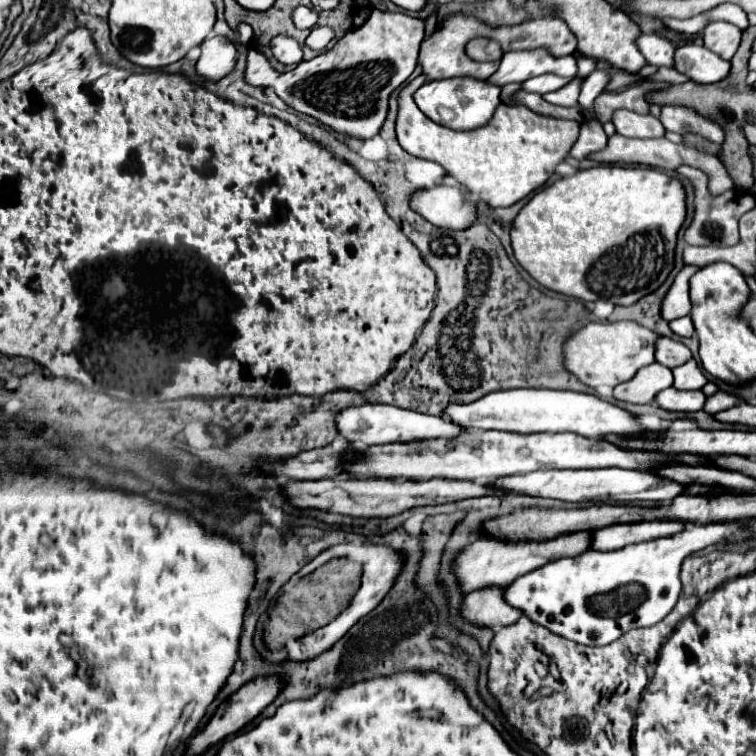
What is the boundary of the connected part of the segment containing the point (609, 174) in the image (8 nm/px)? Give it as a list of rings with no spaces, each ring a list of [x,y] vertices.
[[[599,165],[591,169],[577,171],[571,177],[557,179],[553,185],[545,187],[543,191],[535,193],[529,203],[519,211],[519,215],[513,221],[511,227],[511,247],[513,255],[519,261],[519,265],[545,289],[575,297],[579,301],[597,301],[597,299],[607,299],[615,305],[633,305],[639,301],[639,297],[645,297],[647,293],[653,293],[671,273],[673,269],[673,251],[675,251],[675,241],[677,241],[677,231],[681,229],[685,221],[685,189],[679,179],[673,179],[665,175],[659,169],[641,169],[641,167],[617,167],[617,165]]]

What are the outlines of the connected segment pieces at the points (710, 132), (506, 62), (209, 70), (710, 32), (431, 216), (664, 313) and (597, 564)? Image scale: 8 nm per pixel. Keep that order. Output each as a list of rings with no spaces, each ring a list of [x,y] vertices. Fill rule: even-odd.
[[[665,105],[661,107],[661,123],[665,125],[667,131],[675,131],[679,135],[691,133],[691,135],[699,135],[711,143],[721,145],[723,143],[723,129],[719,129],[719,125],[715,125],[713,121],[707,121],[705,117],[699,117],[695,111],[691,109],[683,109],[683,107],[673,107],[673,105]]]
[[[545,47],[531,51],[513,51],[505,53],[501,59],[499,71],[489,79],[493,85],[505,85],[513,81],[527,81],[537,75],[553,73],[559,77],[575,77],[577,65],[571,55],[553,57]]]
[[[207,37],[201,43],[201,57],[197,61],[197,73],[205,79],[221,79],[225,77],[237,59],[237,49],[227,37]]]
[[[718,21],[718,29],[703,29],[703,45],[725,61],[731,61],[741,41],[743,31],[735,25]]]
[[[455,185],[419,189],[411,195],[411,209],[435,227],[467,229],[475,223],[475,205],[467,203],[465,191]]]
[[[683,267],[673,285],[669,287],[669,291],[665,293],[663,301],[661,301],[661,317],[665,321],[673,321],[673,319],[679,319],[679,317],[685,317],[689,315],[691,311],[691,301],[689,301],[689,279],[691,275],[697,271],[699,267]]]
[[[691,523],[687,525],[687,529],[673,537],[627,545],[617,551],[589,549],[579,557],[563,557],[523,577],[517,577],[511,585],[505,587],[503,597],[511,607],[519,609],[533,623],[549,629],[555,635],[591,647],[609,645],[631,629],[651,627],[665,619],[675,607],[681,593],[679,569],[683,559],[695,551],[725,541],[727,529],[729,523]],[[629,583],[641,585],[641,599],[589,599],[593,595],[611,593],[617,587]]]

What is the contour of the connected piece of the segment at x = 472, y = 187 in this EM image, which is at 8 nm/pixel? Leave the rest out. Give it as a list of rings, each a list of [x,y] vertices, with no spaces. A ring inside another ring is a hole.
[[[419,75],[399,95],[399,145],[415,157],[439,163],[449,177],[471,193],[477,193],[489,207],[509,207],[539,189],[551,177],[557,163],[569,155],[569,149],[579,137],[577,121],[547,119],[527,107],[507,107],[503,103],[497,107],[491,121],[479,129],[463,133],[445,129],[419,113],[419,107],[413,101],[413,93],[425,81],[425,76]]]

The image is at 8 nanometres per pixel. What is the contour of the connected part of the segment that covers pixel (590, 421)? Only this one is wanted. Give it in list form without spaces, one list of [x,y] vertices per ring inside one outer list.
[[[509,389],[487,393],[473,403],[453,403],[443,409],[445,417],[463,429],[493,429],[509,433],[577,433],[581,437],[599,439],[615,433],[633,437],[643,429],[631,413],[625,409],[601,401],[595,395],[575,391],[551,391],[551,389]]]

